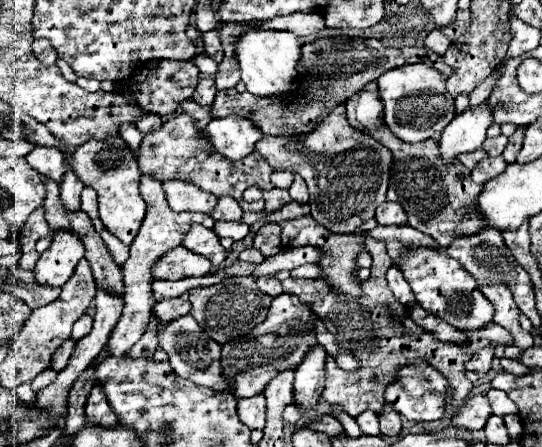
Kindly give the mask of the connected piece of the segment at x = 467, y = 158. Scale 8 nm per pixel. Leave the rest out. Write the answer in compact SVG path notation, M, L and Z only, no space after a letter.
M478 148L478 150L474 150L474 152L466 152L466 154L460 154L460 162L466 166L466 168L474 168L482 158L486 158L486 152L482 150L482 148Z

